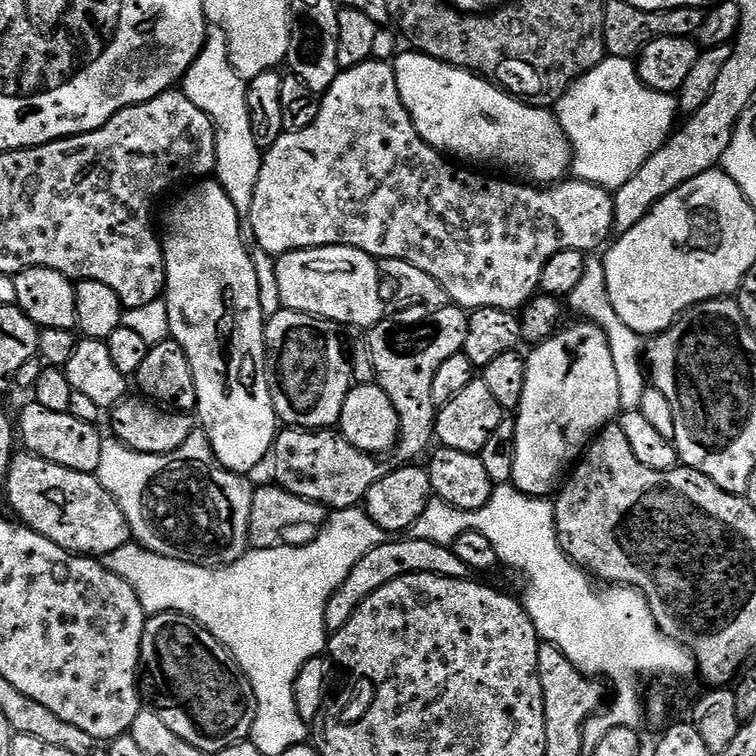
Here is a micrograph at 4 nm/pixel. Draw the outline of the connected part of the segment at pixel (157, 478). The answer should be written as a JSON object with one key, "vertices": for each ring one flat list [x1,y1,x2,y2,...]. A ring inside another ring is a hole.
{"vertices":[[193,430,190,438,173,452,150,454,127,448,121,440,105,438,102,442,102,462,95,475,99,482,118,502,130,526,135,543,154,554,197,564,203,568,224,568,238,562,249,551,248,519,254,484,247,475,226,470,218,462,202,430]]}

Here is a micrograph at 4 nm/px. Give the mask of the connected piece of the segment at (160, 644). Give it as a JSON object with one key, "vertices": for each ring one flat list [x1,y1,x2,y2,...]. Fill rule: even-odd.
{"vertices":[[157,612,145,619,138,687,147,707,155,710,158,718,162,718,162,722,166,722,178,738,190,742,190,746,198,746,198,750,206,754,218,754,226,746,251,737,256,699,246,674,232,653,222,642,218,642,218,638,214,638,214,634,206,631,197,620,191,620,180,612]]}

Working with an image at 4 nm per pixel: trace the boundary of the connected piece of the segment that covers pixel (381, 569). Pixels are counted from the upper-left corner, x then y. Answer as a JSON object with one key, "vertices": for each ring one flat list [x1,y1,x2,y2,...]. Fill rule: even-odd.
{"vertices":[[390,538,382,546,374,546,374,550,370,550,370,554,366,554,362,562,358,562,358,566,350,570,350,574,346,574,346,582,342,582,342,586,338,586,334,594,330,594,330,602,326,602,326,614,324,615,325,629,329,633,342,630,342,626,350,622,354,609,363,600,370,598,374,590,382,590,382,586,386,586,386,582,394,582,394,578,402,578,406,574,418,574,419,572,455,580,467,580,470,576,470,569,453,554,451,547,425,540]]}

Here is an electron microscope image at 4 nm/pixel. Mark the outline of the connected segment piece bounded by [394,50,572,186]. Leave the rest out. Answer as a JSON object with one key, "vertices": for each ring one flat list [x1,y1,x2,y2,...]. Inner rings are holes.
{"vertices":[[415,50,401,51,395,57,396,85,398,94,414,122,421,138,436,151,449,157,461,156,476,164,489,164,492,168,505,168,505,173,516,178,527,178,540,186,551,186,567,177,572,166,572,148,559,120,548,108,534,108,523,100,508,95,503,88,495,85,475,72,455,68,438,58,430,58]]}

